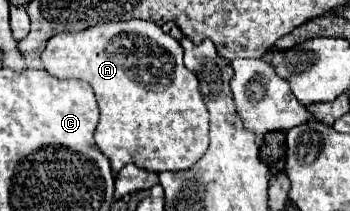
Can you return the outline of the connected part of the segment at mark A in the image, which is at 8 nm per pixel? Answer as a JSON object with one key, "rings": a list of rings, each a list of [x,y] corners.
{"rings":[[[128,20],[98,24],[76,34],[62,32],[48,40],[40,58],[50,76],[60,80],[78,78],[94,88],[100,108],[100,122],[94,138],[100,152],[110,160],[114,172],[122,170],[130,162],[148,172],[188,170],[204,150],[208,150],[208,110],[198,90],[198,78],[186,70],[180,42],[162,32],[158,24]]]}

